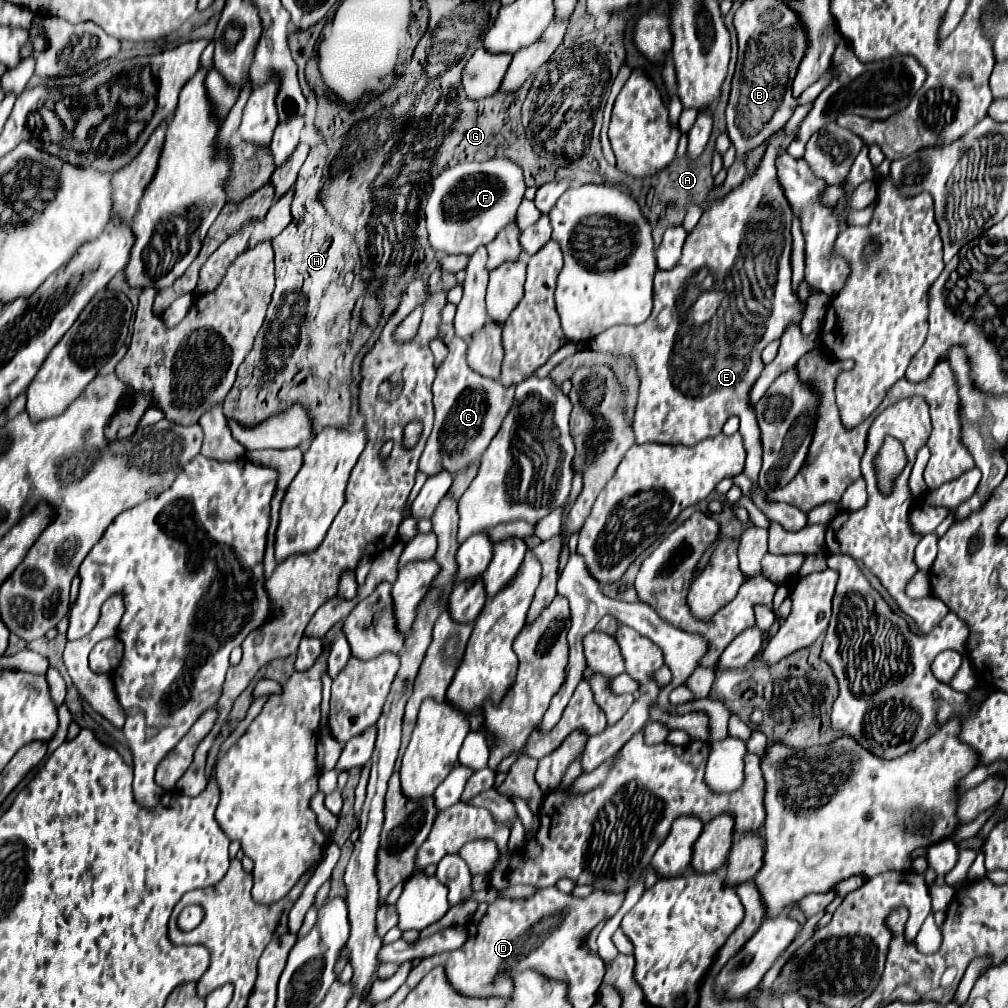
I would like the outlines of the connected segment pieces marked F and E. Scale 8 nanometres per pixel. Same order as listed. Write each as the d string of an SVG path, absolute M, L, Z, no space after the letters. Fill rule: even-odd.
M507 158L457 164L453 168L445 168L433 182L435 186L425 206L427 232L431 248L445 254L469 256L475 248L489 244L507 222L515 220L517 206L525 192L521 168Z
M793 134L771 140L759 170L701 216L699 224L685 240L683 256L677 266L669 272L657 269L651 316L637 326L619 324L615 328L607 328L595 336L595 340L589 340L587 346L593 350L627 354L635 360L641 386L633 428L639 444L661 442L695 446L705 438L721 434L729 416L739 416L747 450L743 474L753 482L751 500L769 520L779 522L785 530L797 532L807 526L807 514L789 504L771 502L769 494L757 486L763 448L755 410L749 402L749 392L765 368L761 360L763 348L771 340L781 338L787 324L799 322L803 314L803 304L791 292L789 256L793 212L773 168L777 150L787 148L791 138ZM759 248L761 264L773 262L777 266L773 276L775 282L771 284L771 310L767 318L759 318L757 324L741 324L739 330L721 330L717 326L719 308L725 298L721 282L733 270L739 254L747 252L757 256L755 250Z

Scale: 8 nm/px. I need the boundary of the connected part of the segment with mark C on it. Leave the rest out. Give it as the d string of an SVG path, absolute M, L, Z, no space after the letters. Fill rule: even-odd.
M455 336L447 348L449 354L437 368L432 384L435 426L427 438L423 456L419 458L419 472L425 472L427 476L443 470L457 474L459 470L479 462L491 438L497 434L503 418L507 416L515 396L515 386L507 388L497 380L479 376L469 368L465 358L467 344L461 338Z

